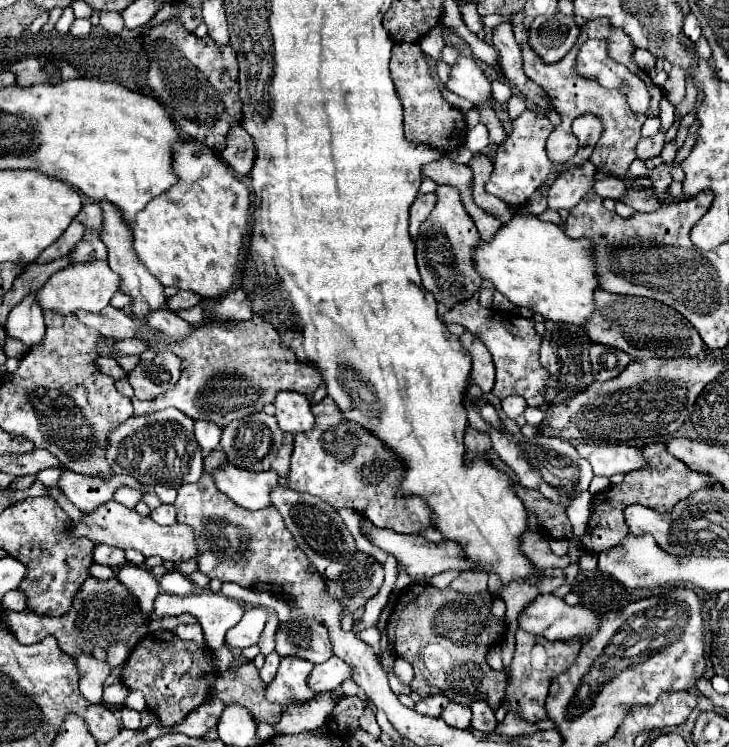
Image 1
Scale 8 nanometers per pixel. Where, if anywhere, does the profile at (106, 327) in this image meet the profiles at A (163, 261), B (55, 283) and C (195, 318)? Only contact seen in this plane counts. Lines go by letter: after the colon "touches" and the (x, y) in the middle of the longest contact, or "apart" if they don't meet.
A: apart
B: touches (92, 311)
C: apart

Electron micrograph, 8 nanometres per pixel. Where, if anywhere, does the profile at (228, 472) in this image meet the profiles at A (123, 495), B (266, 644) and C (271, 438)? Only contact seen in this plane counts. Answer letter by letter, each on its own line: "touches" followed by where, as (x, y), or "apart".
A: apart
B: apart
C: touches (246, 468)

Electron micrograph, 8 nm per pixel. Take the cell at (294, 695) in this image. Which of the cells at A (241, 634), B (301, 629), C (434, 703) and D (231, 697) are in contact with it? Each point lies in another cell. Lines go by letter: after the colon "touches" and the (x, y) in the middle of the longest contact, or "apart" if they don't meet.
A: apart
B: touches (300, 657)
C: apart
D: touches (271, 702)

